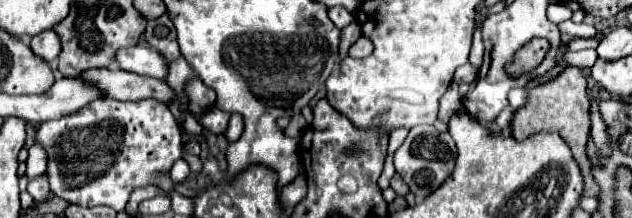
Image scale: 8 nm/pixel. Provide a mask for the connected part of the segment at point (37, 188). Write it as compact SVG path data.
M42 174L42 176L34 178L34 180L30 180L30 182L28 182L28 192L30 192L30 194L32 194L32 198L36 198L36 200L46 198L46 194L50 192L48 176L46 176L46 174Z

